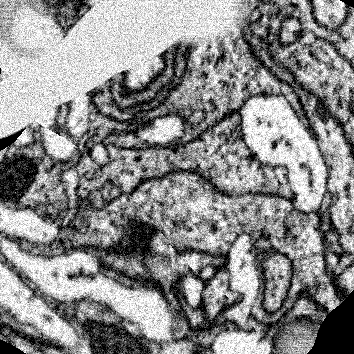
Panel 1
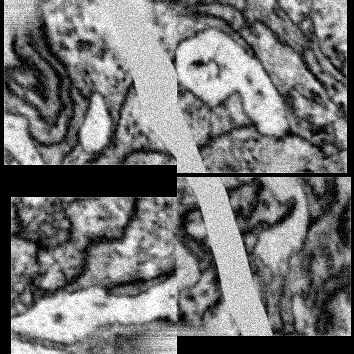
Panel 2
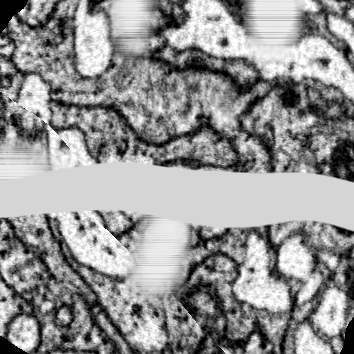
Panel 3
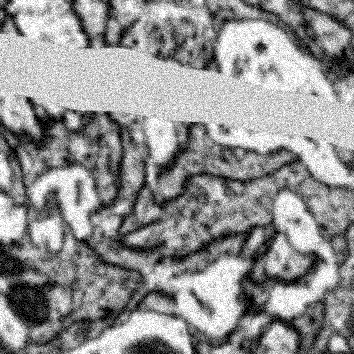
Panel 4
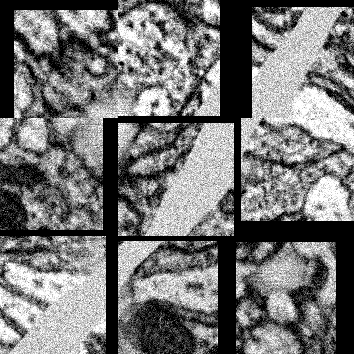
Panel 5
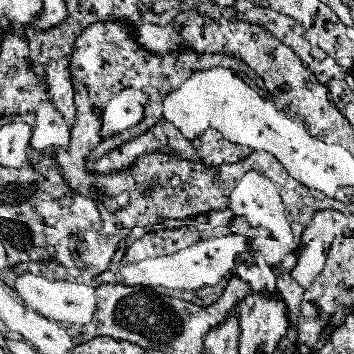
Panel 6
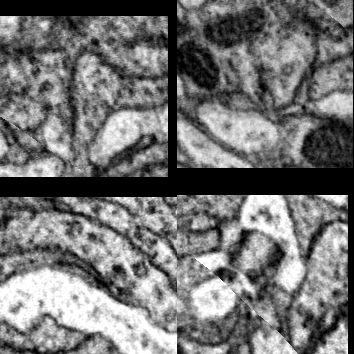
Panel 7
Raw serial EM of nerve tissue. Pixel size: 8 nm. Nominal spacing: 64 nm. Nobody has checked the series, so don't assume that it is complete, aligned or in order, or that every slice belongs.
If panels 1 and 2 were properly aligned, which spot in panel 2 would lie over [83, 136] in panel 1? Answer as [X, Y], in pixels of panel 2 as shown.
[41, 206]

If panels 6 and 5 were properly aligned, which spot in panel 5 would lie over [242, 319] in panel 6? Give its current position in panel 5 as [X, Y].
[252, 337]

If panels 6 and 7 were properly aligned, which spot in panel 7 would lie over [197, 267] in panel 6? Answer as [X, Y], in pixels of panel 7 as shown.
[204, 305]

